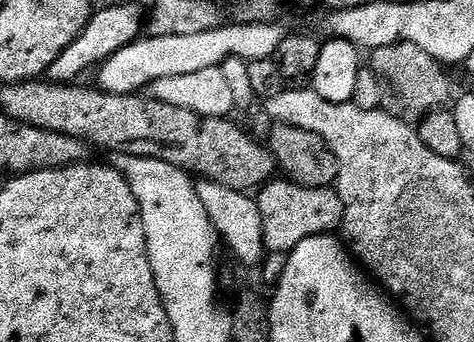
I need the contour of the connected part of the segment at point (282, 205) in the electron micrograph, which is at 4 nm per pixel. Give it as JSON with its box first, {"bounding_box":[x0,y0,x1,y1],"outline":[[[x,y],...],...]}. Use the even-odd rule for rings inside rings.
{"bounding_box":[255,178,343,254],"outline":[[[274,178],[256,193],[255,199],[259,206],[259,214],[263,218],[265,247],[270,253],[282,252],[282,254],[288,254],[292,252],[295,246],[299,246],[299,242],[303,242],[312,236],[327,236],[336,233],[341,227],[343,202],[339,198],[336,187],[301,188],[288,178]]]}

